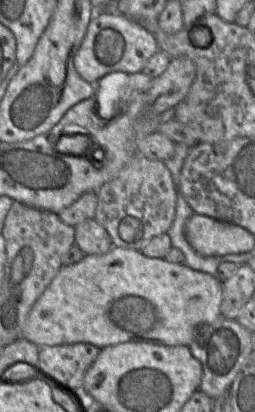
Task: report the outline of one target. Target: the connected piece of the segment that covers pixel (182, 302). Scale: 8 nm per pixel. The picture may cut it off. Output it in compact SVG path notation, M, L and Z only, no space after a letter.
M113 246L107 253L101 255L85 255L85 257L70 266L61 266L57 275L53 278L49 286L32 306L21 337L38 346L55 346L74 343L90 343L100 349L107 346L117 345L124 342L143 342L165 346L188 345L194 338L194 331L202 323L212 323L221 318L220 305L222 302L223 284L217 276L205 272L197 271L187 266L185 263L177 264L166 261L164 258L151 258L143 255L140 250L126 249Z

